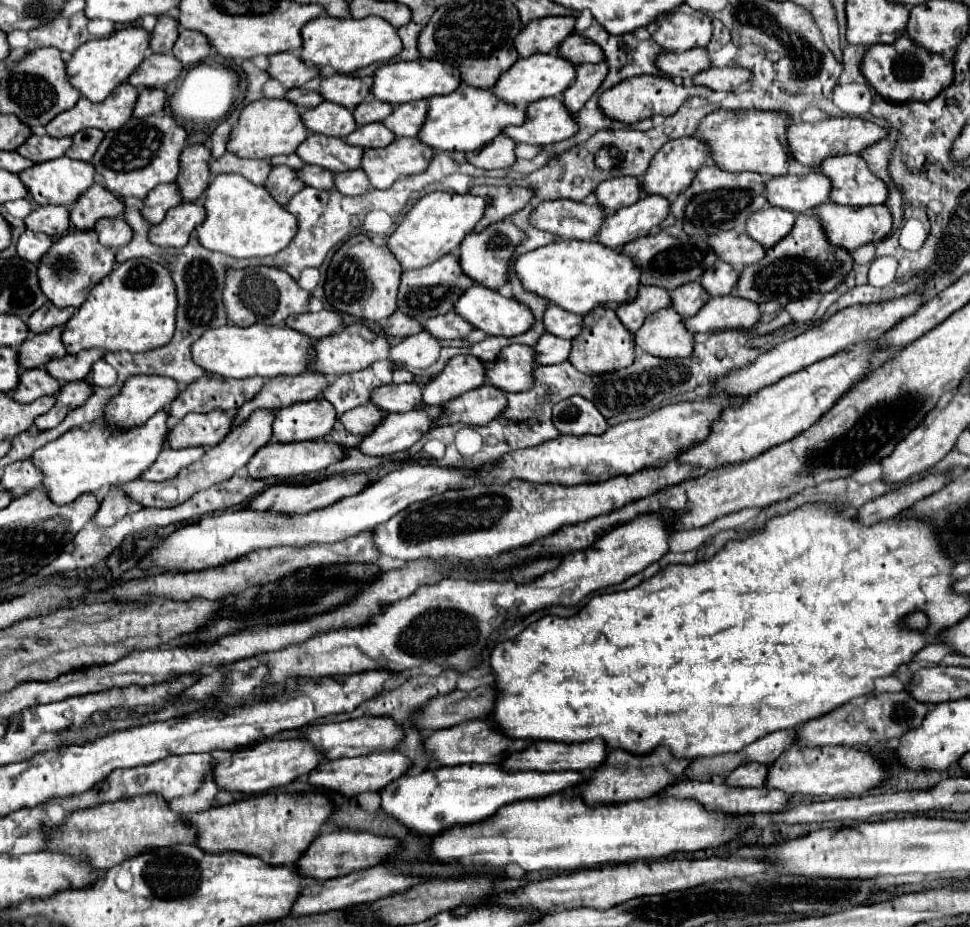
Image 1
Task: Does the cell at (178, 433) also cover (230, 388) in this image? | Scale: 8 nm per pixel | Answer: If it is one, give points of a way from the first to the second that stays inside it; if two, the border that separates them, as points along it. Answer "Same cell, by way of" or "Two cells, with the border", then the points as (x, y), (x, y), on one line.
Two cells, with the border (172, 421), (182, 420), (188, 413), (191, 412), (199, 414), (210, 414), (212, 411), (220, 410), (224, 413), (232, 415)

